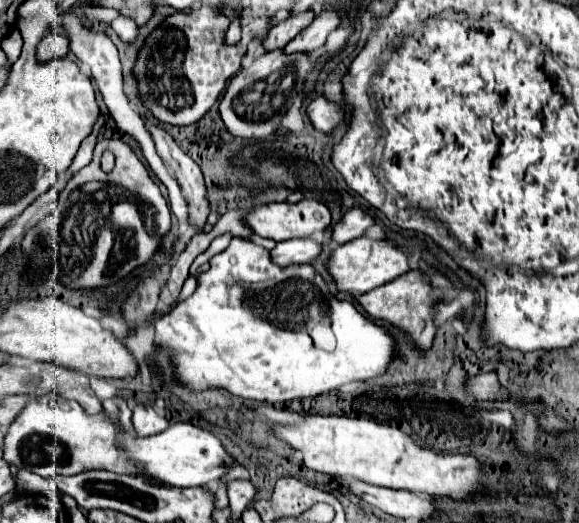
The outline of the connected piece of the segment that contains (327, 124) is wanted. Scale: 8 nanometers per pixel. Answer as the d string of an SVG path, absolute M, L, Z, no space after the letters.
M315 97L307 105L307 117L317 131L329 133L343 119L343 109L341 109L341 105L331 103L325 97Z

